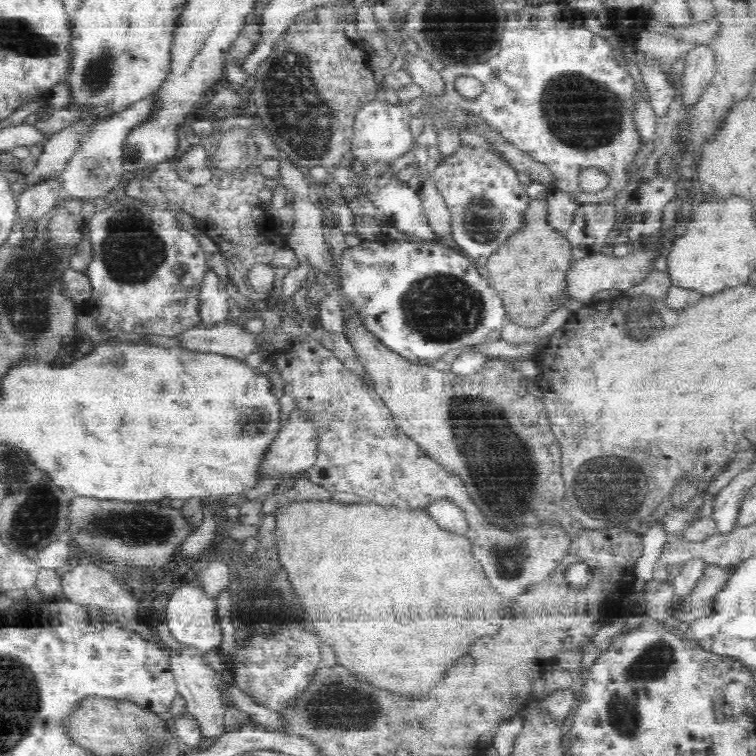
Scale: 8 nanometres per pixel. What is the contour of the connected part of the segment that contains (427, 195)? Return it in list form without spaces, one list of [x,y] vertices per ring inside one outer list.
[[[430,180],[426,184],[421,184],[419,195],[429,228],[432,229],[434,236],[437,238],[450,234],[450,210]]]

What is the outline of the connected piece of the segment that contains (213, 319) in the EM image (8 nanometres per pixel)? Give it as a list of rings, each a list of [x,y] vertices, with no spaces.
[[[206,268],[199,296],[202,326],[212,326],[228,320],[230,294],[228,294],[228,286],[226,284],[214,270]]]

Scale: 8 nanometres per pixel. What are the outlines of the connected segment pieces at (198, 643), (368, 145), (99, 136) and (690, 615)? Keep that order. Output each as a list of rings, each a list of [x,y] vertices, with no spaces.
[[[184,584],[184,586],[178,586],[168,598],[165,623],[172,636],[185,646],[193,645],[200,649],[203,654],[217,652],[222,641],[222,634],[215,614],[216,610],[217,601],[210,598],[202,587]]]
[[[376,98],[364,103],[356,112],[352,149],[356,159],[384,159],[390,161],[398,159],[413,148],[414,136],[410,131],[412,114],[407,105],[390,104],[384,98]]]
[[[152,97],[139,100],[130,108],[119,115],[105,120],[98,127],[86,132],[81,144],[75,150],[75,154],[68,160],[62,173],[62,181],[66,187],[67,198],[79,198],[93,200],[106,196],[124,178],[122,147],[125,144],[128,132],[132,126],[140,124],[140,120],[146,120],[152,108]]]
[[[708,563],[704,575],[688,594],[678,594],[674,590],[670,622],[686,628],[693,620],[707,616],[729,575],[730,569]]]

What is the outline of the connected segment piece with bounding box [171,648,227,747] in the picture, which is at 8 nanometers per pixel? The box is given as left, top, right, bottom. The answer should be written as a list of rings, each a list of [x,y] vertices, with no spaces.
[[[185,648],[184,650],[181,655],[174,653],[171,660],[172,673],[177,684],[177,693],[186,701],[187,712],[194,717],[198,731],[200,731],[201,746],[206,747],[209,746],[207,742],[217,741],[227,733],[224,720],[225,705],[217,686],[215,671],[202,658],[191,655]]]

